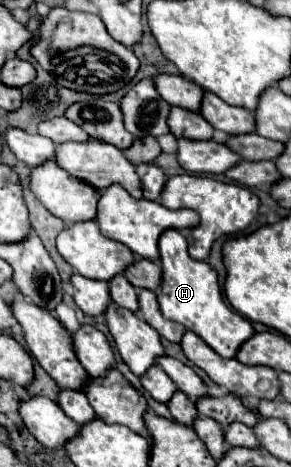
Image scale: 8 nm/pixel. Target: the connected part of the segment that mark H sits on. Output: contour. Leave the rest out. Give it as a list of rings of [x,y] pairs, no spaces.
[[[168,228],[160,236],[160,266],[162,266],[162,284],[160,288],[156,288],[156,298],[164,318],[174,320],[192,330],[220,356],[234,358],[240,344],[254,334],[254,328],[250,320],[230,310],[228,304],[224,302],[216,270],[212,270],[208,262],[194,260],[188,256],[186,238],[182,236],[180,230]]]

